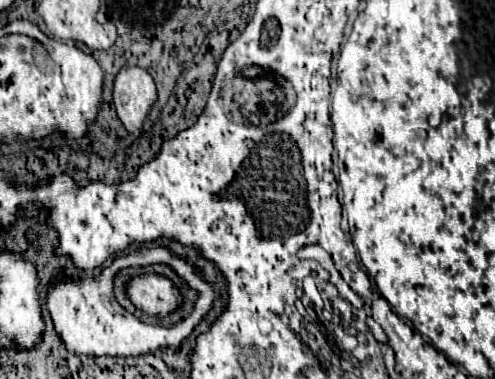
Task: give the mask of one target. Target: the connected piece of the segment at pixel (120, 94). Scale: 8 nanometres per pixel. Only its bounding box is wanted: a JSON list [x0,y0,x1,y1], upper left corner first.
[113,66,157,134]

